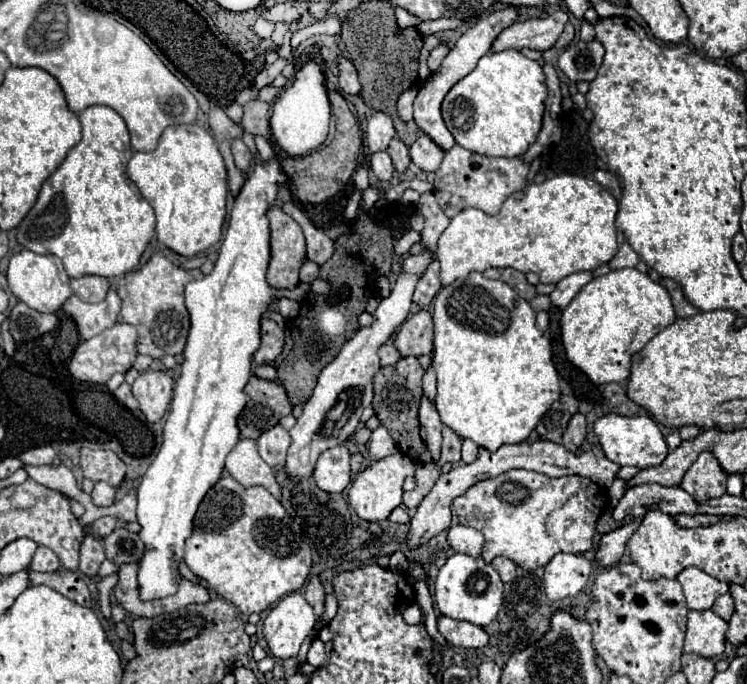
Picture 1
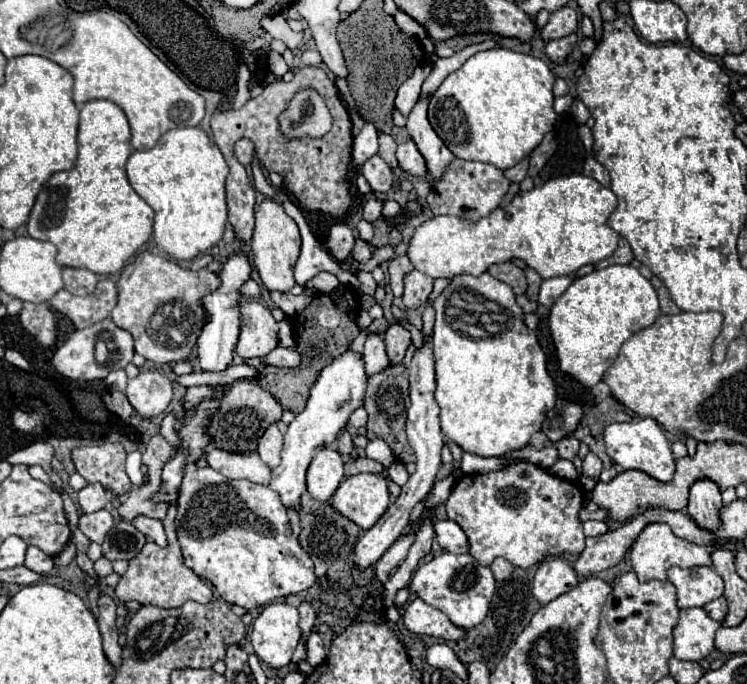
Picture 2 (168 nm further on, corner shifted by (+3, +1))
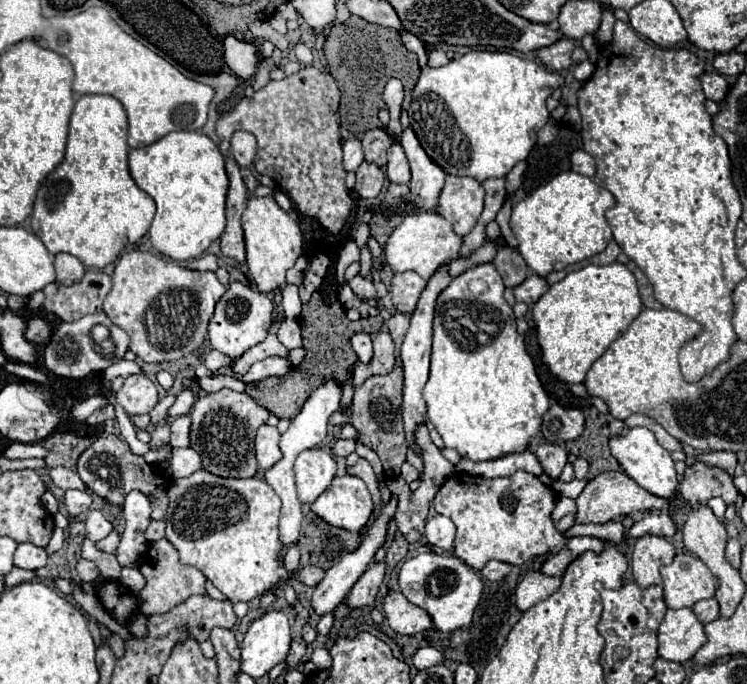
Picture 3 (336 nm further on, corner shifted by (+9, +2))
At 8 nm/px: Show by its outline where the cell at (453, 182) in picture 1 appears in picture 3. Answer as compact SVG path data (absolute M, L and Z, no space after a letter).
M448 175L436 211L452 225L456 235L464 237L476 225L482 213L482 201L482 183L474 181L472 177Z

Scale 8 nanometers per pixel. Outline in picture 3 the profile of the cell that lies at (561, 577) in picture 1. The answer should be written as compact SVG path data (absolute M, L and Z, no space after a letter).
M540 571L526 573L516 587L516 607L520 611L526 611L532 605L548 599L558 587L560 587L558 577L546 577Z

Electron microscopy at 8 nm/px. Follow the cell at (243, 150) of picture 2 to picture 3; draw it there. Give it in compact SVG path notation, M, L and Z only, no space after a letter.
M236 131L230 139L230 147L232 147L232 157L236 159L236 163L242 167L252 165L254 155L256 155L256 137L248 131Z

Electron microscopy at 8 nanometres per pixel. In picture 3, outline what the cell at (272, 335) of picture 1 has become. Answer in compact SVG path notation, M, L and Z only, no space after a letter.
M240 281L230 283L226 287L226 293L216 303L214 315L212 315L210 325L208 325L210 347L228 355L228 357L232 357L232 359L238 359L250 347L264 341L264 337L268 333L268 327L272 325L272 311L274 311L274 305L264 293L244 285Z

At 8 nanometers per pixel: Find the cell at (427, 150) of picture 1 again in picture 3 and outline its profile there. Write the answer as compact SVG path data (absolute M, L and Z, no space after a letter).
M398 141L388 149L388 163L386 163L386 175L392 183L408 183L410 181L410 167L406 161L406 153Z

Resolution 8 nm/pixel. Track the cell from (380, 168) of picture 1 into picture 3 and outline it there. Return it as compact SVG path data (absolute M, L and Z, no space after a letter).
M362 163L356 171L356 191L360 197L370 199L376 197L382 191L384 185L384 173L378 165L374 163Z

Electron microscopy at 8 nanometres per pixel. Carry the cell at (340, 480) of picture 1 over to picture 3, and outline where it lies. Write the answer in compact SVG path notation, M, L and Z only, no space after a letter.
M306 449L296 457L294 465L298 499L302 503L314 503L320 493L330 485L336 475L336 461L324 449Z

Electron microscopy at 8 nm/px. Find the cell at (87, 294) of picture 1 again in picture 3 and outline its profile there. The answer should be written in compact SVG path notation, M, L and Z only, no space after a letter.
M58 253L54 259L56 267L56 281L62 285L72 285L74 281L80 281L86 273L86 267L70 253Z

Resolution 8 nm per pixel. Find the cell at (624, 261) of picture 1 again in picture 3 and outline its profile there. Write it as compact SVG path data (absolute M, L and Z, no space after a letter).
M610 241L608 247L606 247L600 255L596 255L592 261L598 263L598 265L608 265L608 263L614 263L618 255L620 255L620 247L618 247L618 243L616 243L616 241Z

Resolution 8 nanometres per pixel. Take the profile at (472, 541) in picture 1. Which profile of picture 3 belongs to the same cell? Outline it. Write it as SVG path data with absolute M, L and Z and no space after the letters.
M434 515L426 521L426 531L424 537L428 539L428 543L438 549L438 551L450 551L454 545L454 537L456 537L456 529L454 523L444 517L444 515Z

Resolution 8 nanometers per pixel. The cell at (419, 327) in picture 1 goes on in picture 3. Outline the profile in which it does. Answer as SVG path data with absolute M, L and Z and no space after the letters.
M386 331L374 333L372 341L374 341L374 355L366 365L366 369L354 371L354 379L352 379L354 387L360 387L372 375L386 375L394 367L394 343L390 333Z

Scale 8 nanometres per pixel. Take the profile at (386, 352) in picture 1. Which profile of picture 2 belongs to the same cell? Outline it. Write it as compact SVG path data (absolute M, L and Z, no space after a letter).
M372 334L366 340L364 362L366 362L366 374L368 376L372 376L372 374L376 374L376 372L380 372L380 370L390 366L390 358L386 354L386 344L384 344L380 334Z

